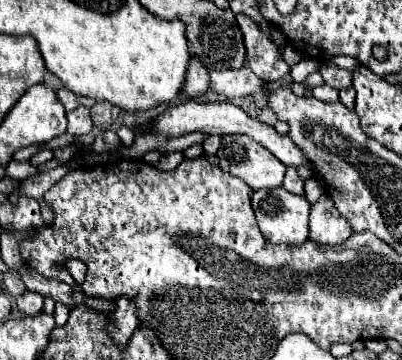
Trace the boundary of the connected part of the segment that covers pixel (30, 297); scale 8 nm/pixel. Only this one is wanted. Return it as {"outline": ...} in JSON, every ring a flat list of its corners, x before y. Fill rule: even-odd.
{"outline":[[25,290,19,298,17,298,17,308,21,312,25,312,27,316,35,314,35,312,41,312,43,310,43,296,39,292,33,292,33,290]]}

